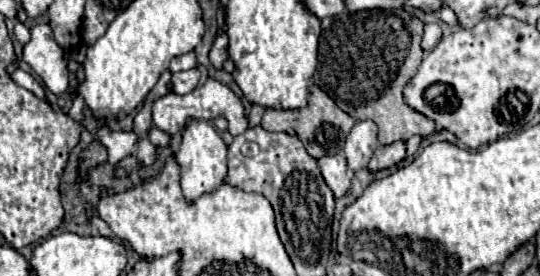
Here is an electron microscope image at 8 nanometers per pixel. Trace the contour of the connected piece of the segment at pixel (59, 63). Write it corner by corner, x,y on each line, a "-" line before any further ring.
37,24
31,30
31,40
23,46
23,60
43,78
45,86
61,96
67,93
69,70
65,52
53,40
49,24

